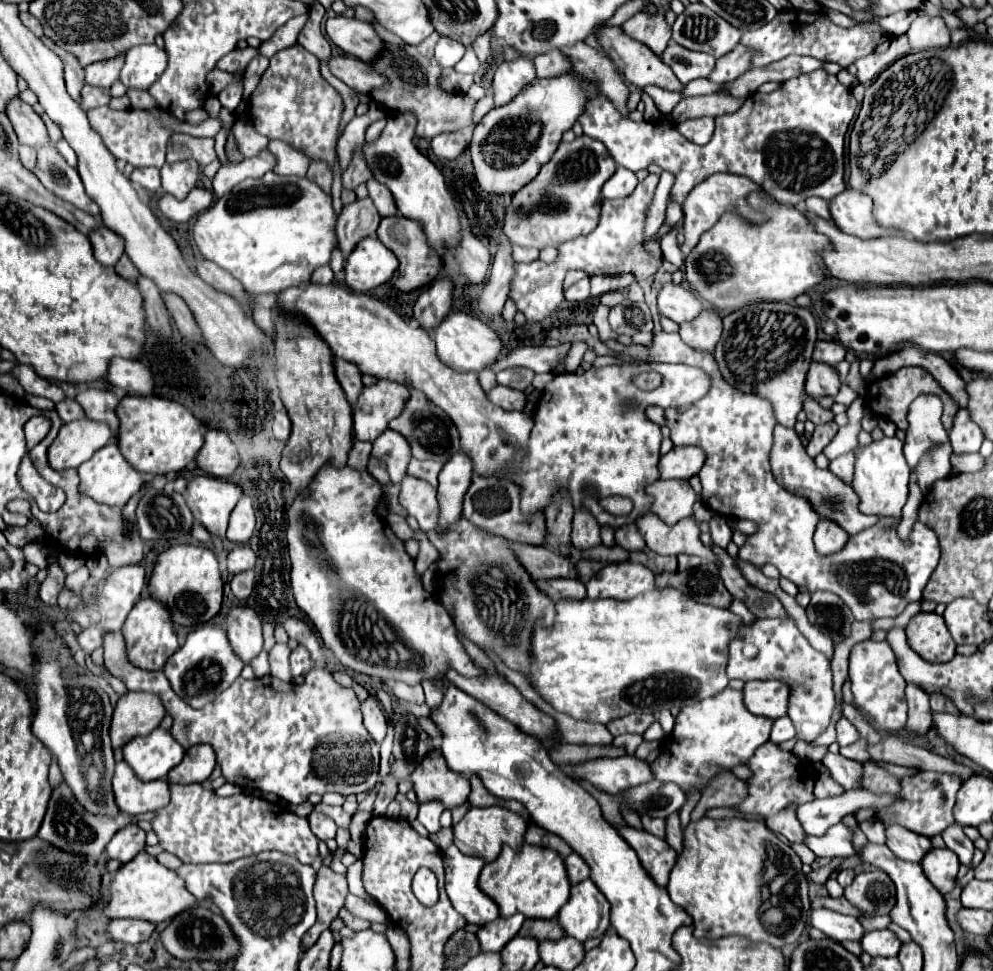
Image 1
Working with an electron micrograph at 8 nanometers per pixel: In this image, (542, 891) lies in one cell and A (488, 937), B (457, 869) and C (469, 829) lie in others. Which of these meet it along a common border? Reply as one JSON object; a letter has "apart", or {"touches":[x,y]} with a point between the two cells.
{"A":{"touches":[514,914]},"B":{"touches":[486,893]},"C":{"touches":[501,851]}}

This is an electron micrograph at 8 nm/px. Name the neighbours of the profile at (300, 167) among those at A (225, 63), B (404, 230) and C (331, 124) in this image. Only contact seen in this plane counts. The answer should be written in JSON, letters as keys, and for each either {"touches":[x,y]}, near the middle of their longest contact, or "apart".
{"A":"apart","B":"apart","C":{"touches":[291,146]}}

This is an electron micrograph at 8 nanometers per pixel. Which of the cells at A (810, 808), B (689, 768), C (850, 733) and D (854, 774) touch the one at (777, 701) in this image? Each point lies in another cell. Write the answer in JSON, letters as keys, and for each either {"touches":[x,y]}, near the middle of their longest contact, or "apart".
{"A":"apart","B":{"touches":[752,712]},"C":"apart","D":"apart"}

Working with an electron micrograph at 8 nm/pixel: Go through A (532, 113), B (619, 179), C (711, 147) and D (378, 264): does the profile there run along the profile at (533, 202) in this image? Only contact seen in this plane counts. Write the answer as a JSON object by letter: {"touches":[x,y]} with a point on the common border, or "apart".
{"A":{"touches":[539,171]},"B":{"touches":[607,181]},"C":{"touches":[604,145]},"D":"apart"}

